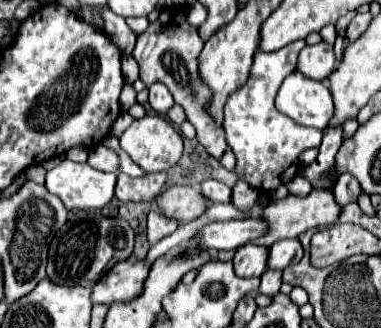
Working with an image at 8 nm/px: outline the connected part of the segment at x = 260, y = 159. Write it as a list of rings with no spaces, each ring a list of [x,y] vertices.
[[[301,39],[275,53],[257,51],[245,87],[235,91],[225,103],[223,129],[227,133],[227,143],[237,157],[235,175],[257,191],[275,191],[279,185],[287,185],[297,175],[299,155],[305,149],[321,145],[323,133],[319,129],[297,125],[275,109],[275,95],[283,79],[297,69],[297,55],[303,47],[305,41]]]

